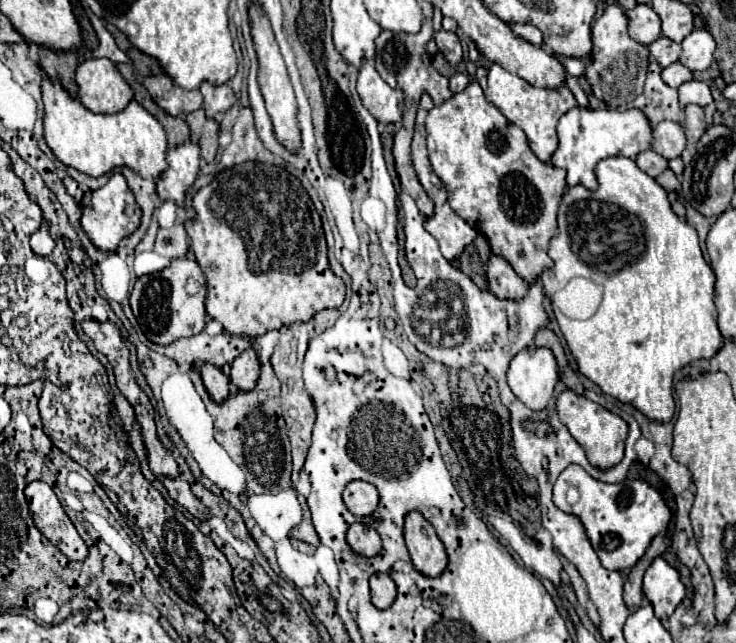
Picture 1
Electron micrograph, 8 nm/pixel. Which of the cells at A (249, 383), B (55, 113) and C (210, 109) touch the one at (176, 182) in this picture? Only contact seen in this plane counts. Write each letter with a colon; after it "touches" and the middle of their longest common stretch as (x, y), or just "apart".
A: apart
B: touches (166, 163)
C: apart

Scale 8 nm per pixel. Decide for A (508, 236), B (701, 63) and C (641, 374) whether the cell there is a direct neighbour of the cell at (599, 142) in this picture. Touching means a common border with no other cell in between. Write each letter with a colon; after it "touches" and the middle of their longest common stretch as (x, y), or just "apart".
A: touches (563, 168)
B: apart
C: touches (596, 174)

